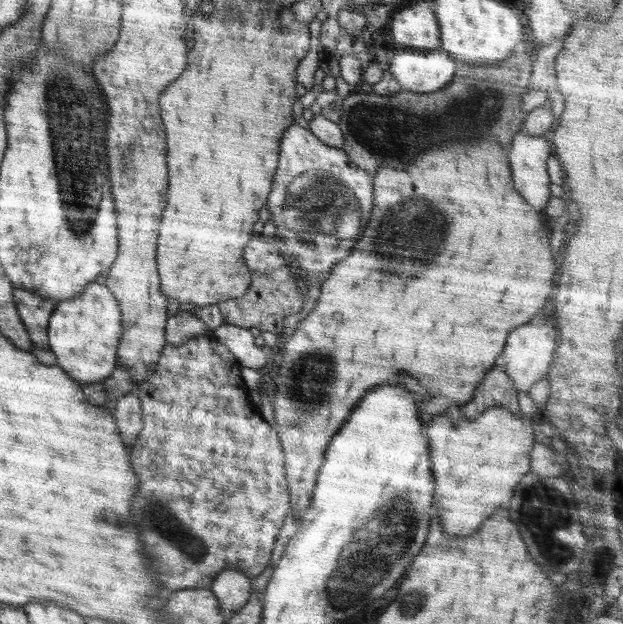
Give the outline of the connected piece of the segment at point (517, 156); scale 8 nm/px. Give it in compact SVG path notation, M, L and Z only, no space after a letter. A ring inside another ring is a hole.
M519 132L514 135L509 149L511 177L517 193L537 211L543 209L551 199L551 181L546 170L546 161L551 156L549 134L536 136Z

